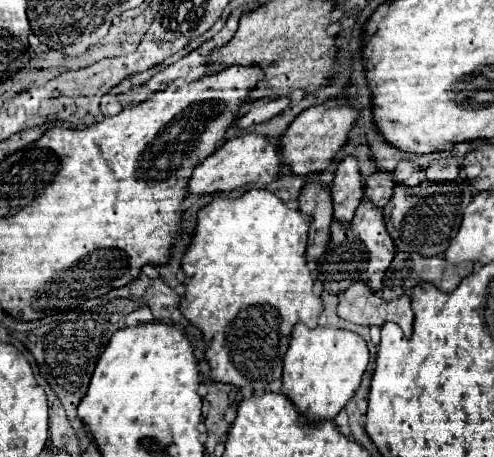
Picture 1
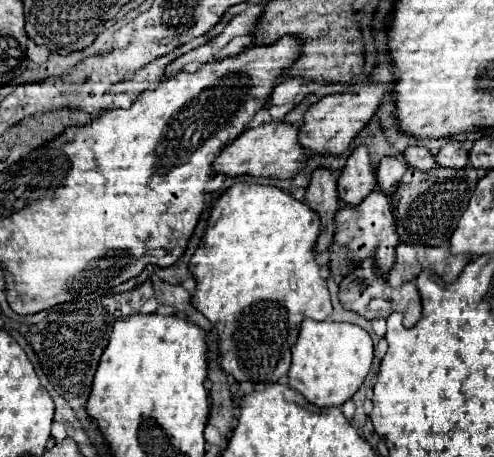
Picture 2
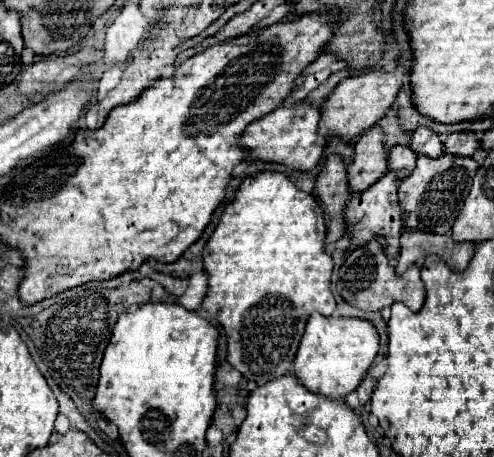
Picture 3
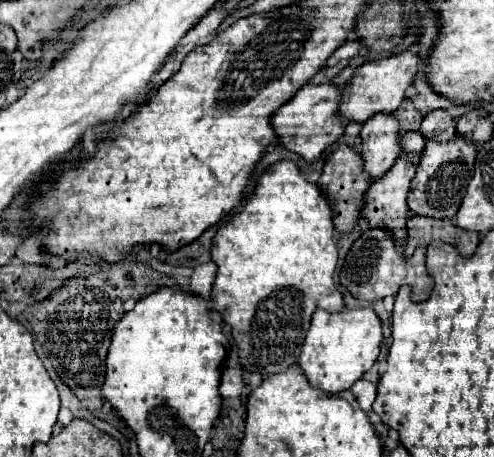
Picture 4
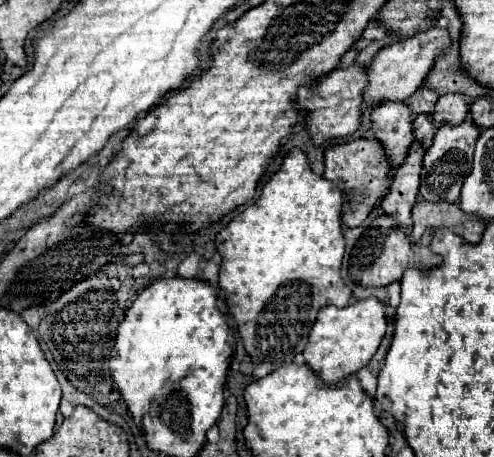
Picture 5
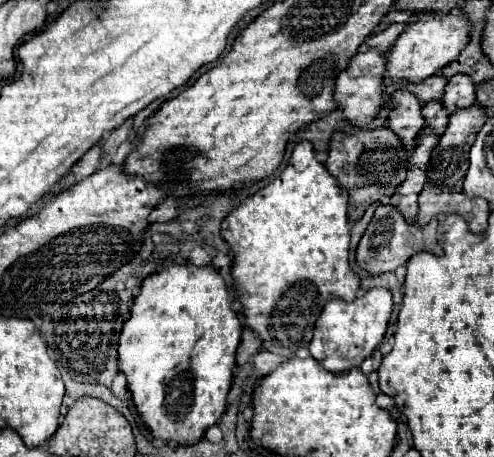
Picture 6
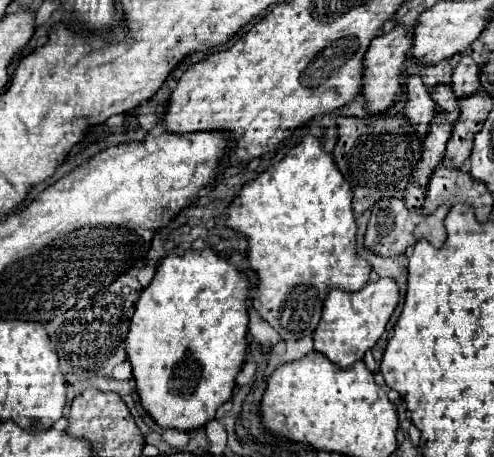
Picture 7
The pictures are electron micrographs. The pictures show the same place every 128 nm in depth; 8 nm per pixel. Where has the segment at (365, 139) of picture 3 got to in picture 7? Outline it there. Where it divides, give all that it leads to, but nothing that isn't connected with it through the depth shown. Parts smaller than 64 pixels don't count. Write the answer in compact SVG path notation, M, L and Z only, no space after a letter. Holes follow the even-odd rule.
M408 76L406 78L406 92L408 100L404 106L404 116L410 120L410 124L428 124L434 118L436 104L430 98L428 88L422 84L420 76Z

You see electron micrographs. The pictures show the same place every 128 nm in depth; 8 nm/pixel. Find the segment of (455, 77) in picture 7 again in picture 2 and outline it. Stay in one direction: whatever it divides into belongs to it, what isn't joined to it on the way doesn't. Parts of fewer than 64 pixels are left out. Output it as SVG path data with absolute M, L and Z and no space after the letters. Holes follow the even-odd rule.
M408 148L406 152L404 152L404 158L406 158L406 162L408 162L408 166L410 168L416 168L416 170L430 170L430 168L434 168L436 166L436 160L434 160L434 156L426 150L426 148Z

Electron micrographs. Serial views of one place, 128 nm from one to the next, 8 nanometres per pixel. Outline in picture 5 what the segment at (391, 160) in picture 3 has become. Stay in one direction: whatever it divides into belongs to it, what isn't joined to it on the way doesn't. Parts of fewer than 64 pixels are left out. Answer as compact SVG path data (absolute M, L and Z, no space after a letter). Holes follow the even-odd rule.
M420 114L420 116L414 118L412 128L414 128L414 138L416 138L416 142L420 142L424 148L428 148L428 146L432 144L434 134L436 134L436 126L434 126L432 118Z

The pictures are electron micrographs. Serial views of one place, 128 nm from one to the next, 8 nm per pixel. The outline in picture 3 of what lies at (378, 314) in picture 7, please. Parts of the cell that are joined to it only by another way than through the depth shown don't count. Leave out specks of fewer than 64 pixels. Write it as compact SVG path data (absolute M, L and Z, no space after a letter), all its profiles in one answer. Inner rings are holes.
M312 314L306 324L306 332L302 336L300 348L294 358L294 376L302 386L306 386L310 392L322 394L326 398L344 398L352 390L358 388L362 378L366 376L366 370L374 362L374 356L378 352L378 332L368 320L360 318L340 318L340 316L330 316L324 318L322 314Z

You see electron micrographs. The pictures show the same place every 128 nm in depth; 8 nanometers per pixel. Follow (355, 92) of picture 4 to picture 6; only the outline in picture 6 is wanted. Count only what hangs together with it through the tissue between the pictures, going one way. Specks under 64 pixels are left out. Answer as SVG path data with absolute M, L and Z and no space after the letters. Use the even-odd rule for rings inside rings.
M422 14L414 24L406 26L388 50L388 78L406 82L426 80L458 56L468 42L468 32L468 20L462 14Z

